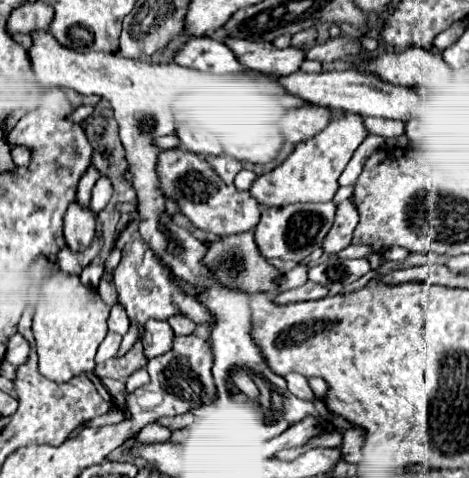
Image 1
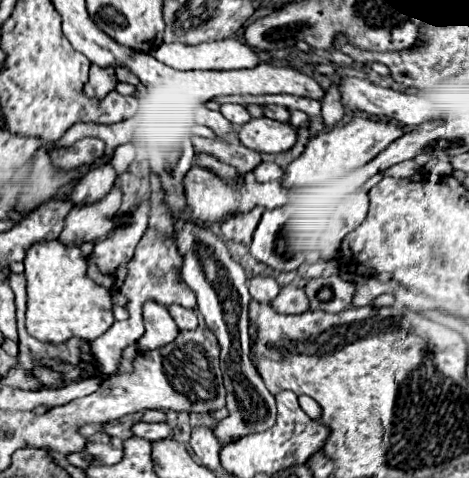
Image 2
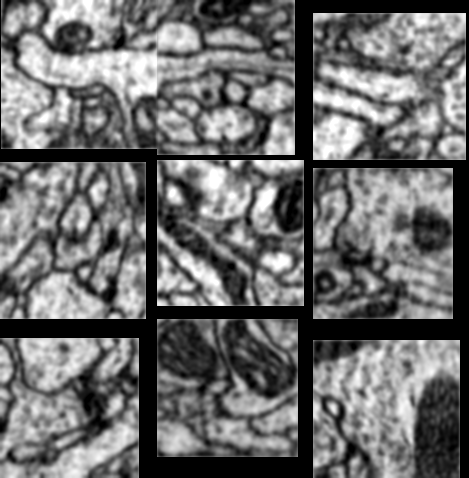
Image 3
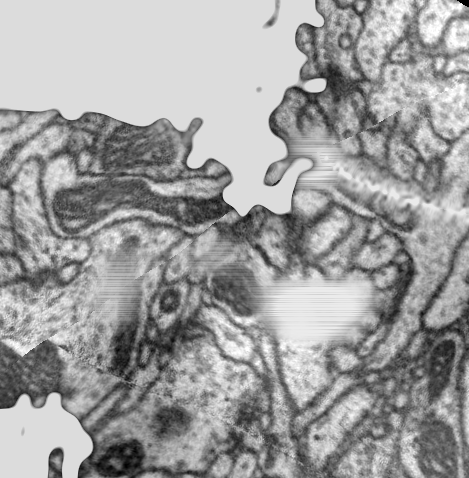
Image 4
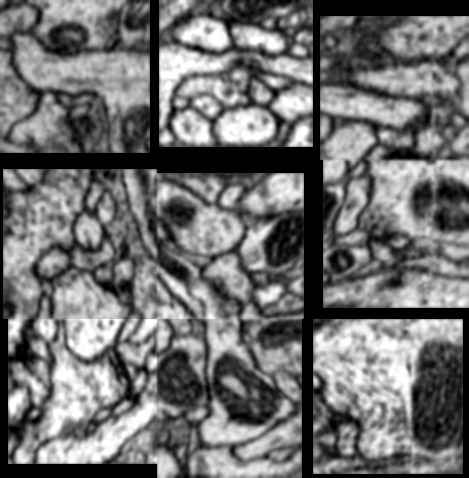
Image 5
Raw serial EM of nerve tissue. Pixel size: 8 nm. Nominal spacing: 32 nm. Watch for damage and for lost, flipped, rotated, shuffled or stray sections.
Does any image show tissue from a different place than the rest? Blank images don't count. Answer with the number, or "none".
none

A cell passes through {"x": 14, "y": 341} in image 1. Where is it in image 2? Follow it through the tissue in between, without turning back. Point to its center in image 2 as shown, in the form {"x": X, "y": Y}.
{"x": 5, "y": 313}

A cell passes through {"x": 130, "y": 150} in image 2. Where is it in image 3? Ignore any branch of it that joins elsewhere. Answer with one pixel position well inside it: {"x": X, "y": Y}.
{"x": 99, "y": 192}

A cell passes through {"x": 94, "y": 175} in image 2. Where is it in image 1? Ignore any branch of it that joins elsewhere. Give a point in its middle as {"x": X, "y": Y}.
{"x": 80, "y": 229}

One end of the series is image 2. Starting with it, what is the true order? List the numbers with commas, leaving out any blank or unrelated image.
2, 4, 3, 5, 1

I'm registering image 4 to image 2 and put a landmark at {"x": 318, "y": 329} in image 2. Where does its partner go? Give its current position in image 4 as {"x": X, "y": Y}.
{"x": 142, "y": 288}

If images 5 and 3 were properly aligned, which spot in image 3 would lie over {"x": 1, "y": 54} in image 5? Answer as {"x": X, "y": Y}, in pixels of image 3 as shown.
{"x": 10, "y": 53}

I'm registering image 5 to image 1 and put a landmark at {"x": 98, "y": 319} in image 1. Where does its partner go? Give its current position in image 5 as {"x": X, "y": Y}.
{"x": 114, "y": 318}

